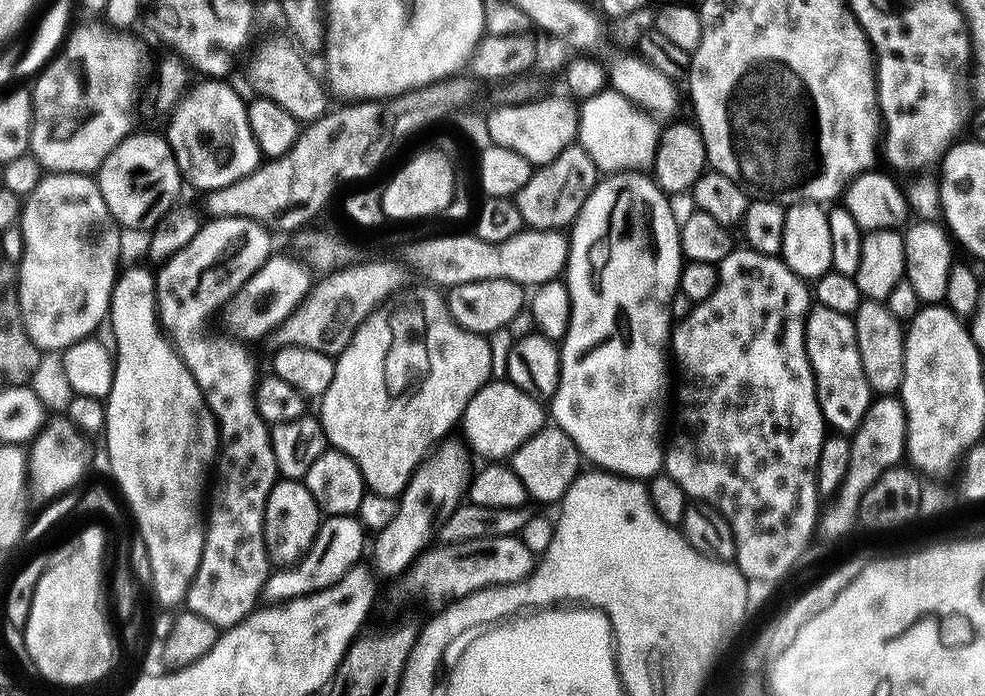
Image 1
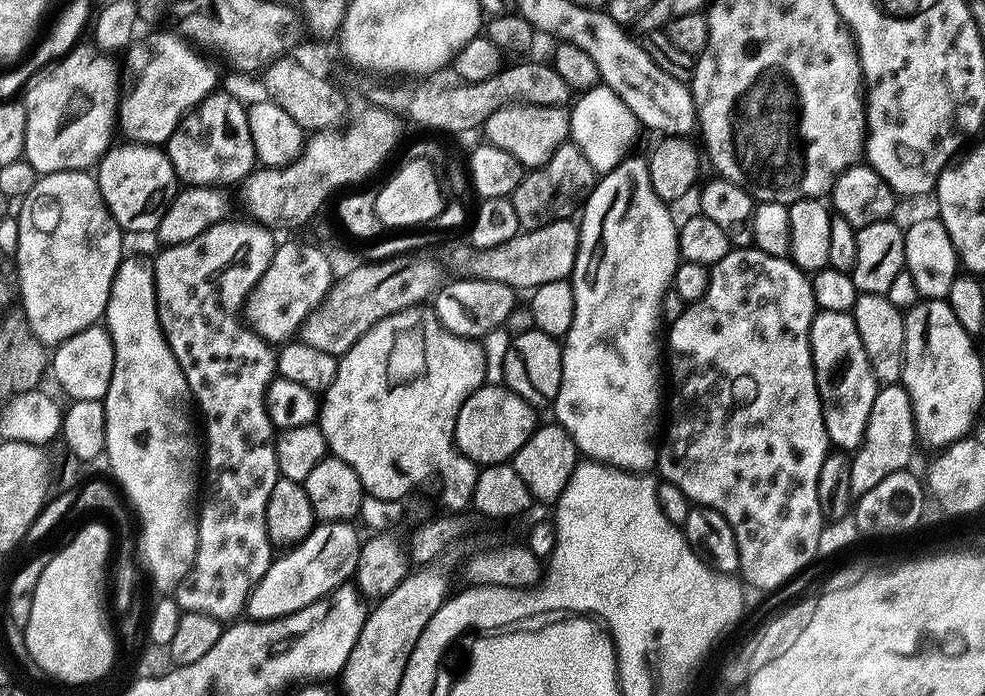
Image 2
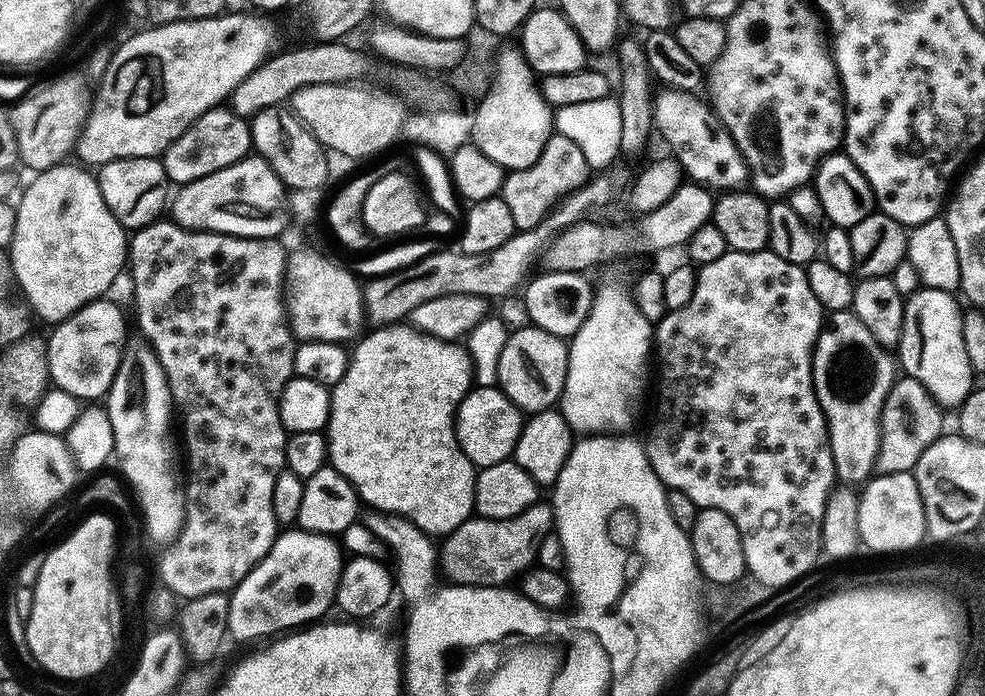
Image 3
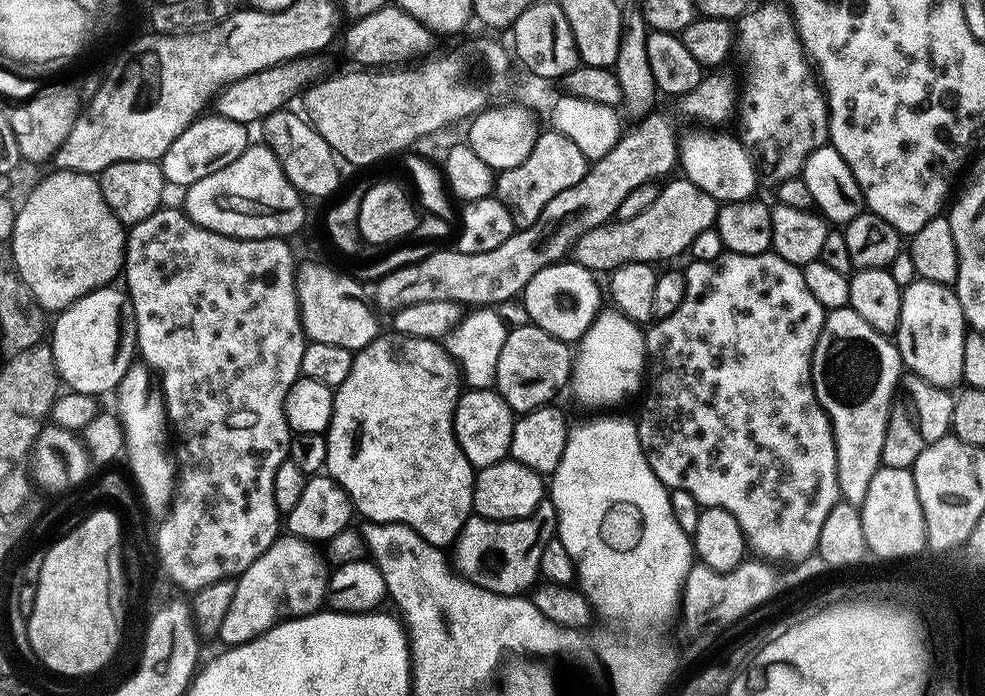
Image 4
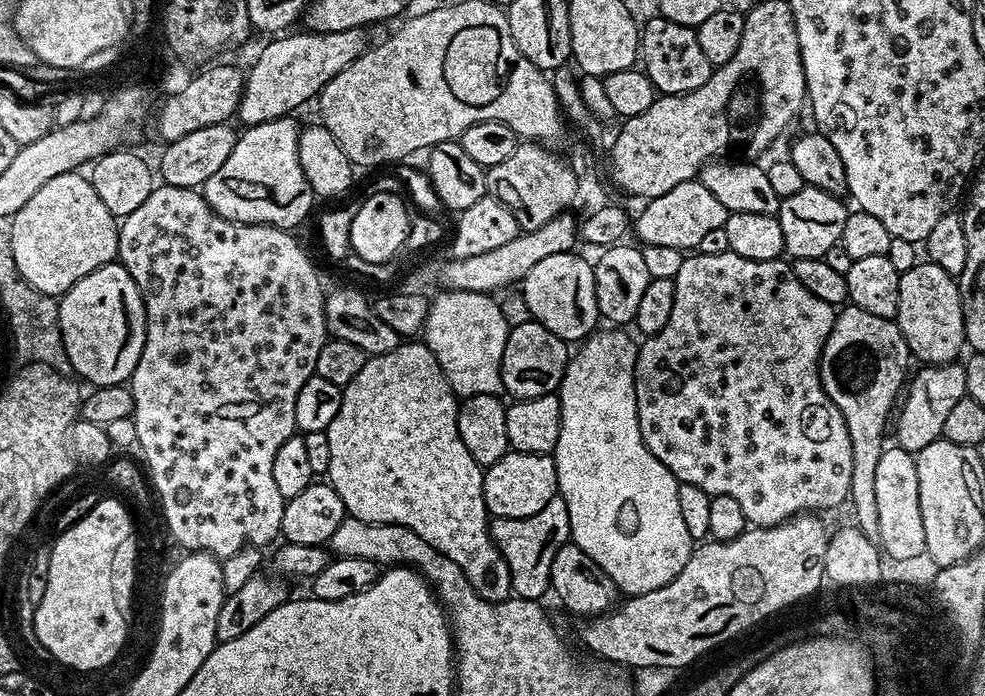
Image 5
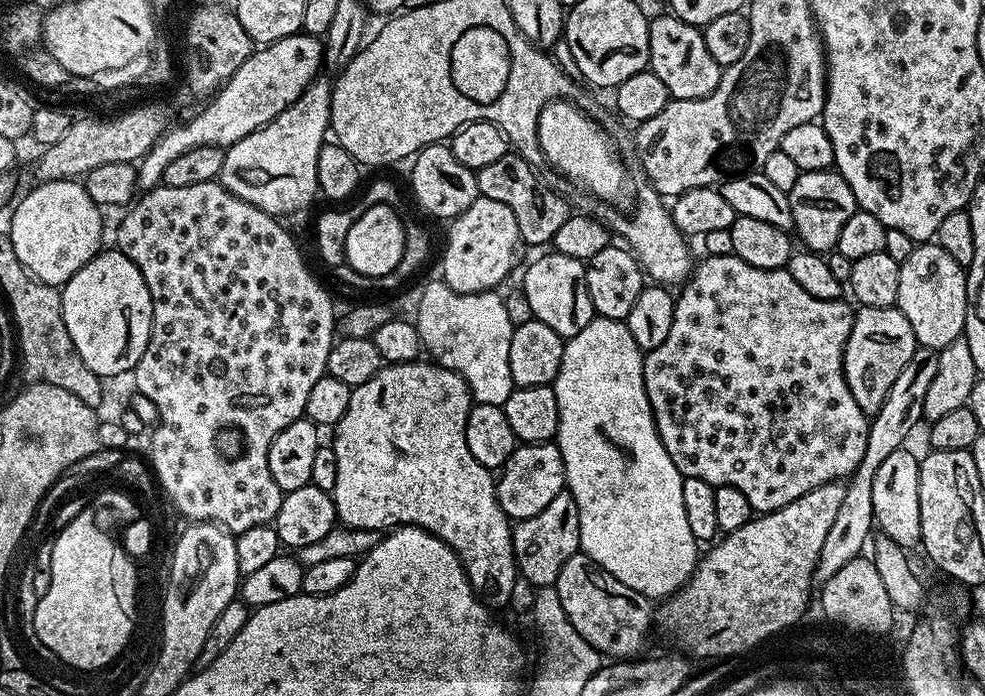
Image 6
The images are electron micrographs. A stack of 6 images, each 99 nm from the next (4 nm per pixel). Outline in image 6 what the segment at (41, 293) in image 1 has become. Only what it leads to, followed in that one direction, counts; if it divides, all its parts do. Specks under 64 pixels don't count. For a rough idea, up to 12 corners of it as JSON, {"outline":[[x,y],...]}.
{"outline":[[79,179],[15,201],[6,231],[43,284],[101,251],[102,209]]}

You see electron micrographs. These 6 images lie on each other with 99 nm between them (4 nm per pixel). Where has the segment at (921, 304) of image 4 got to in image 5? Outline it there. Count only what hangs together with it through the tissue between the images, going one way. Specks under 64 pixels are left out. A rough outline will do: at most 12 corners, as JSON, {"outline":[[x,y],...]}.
{"outline":[[917,262],[900,273],[896,325],[925,365],[965,347],[957,277]]}

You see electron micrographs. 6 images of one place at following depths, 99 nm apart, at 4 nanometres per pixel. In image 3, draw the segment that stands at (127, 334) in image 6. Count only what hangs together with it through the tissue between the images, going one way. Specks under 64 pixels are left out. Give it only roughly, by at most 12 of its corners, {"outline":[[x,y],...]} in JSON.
{"outline":[[93,300],[47,337],[48,375],[81,402],[112,389],[124,316]]}

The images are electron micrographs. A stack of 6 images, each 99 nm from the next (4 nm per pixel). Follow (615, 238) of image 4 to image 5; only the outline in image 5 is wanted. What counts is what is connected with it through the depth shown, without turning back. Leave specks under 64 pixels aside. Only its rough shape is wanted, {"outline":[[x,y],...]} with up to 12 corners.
{"outline":[[693,178],[649,199],[634,236],[699,249],[729,210]]}

